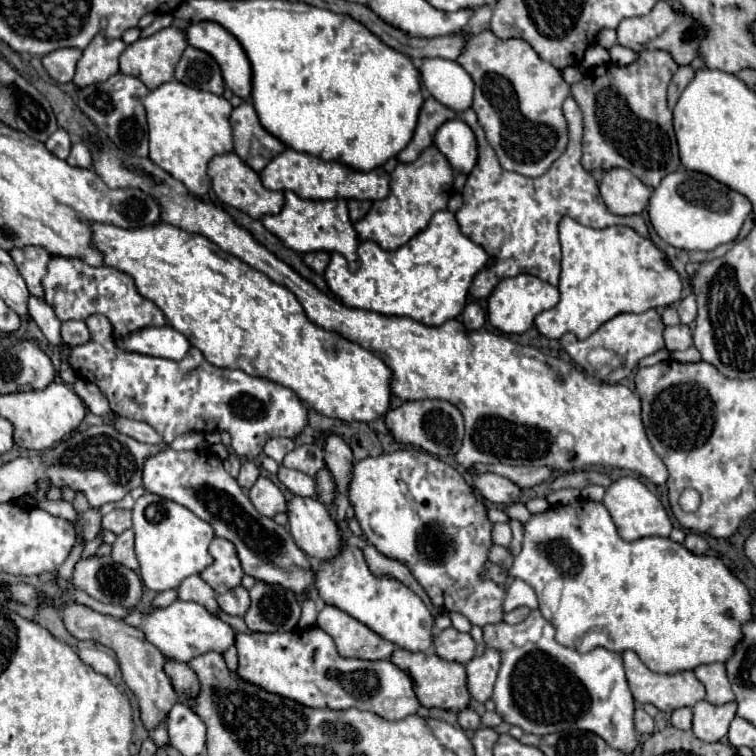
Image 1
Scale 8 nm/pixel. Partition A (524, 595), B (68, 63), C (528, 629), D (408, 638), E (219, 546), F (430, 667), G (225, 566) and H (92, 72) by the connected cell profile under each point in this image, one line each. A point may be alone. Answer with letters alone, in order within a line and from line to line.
A
B
C
D
E G
F
H

